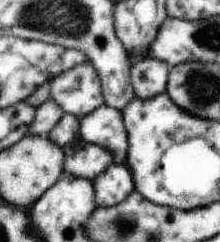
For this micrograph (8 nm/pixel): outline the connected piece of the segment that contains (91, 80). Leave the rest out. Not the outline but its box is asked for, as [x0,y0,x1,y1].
[50,62,106,118]

